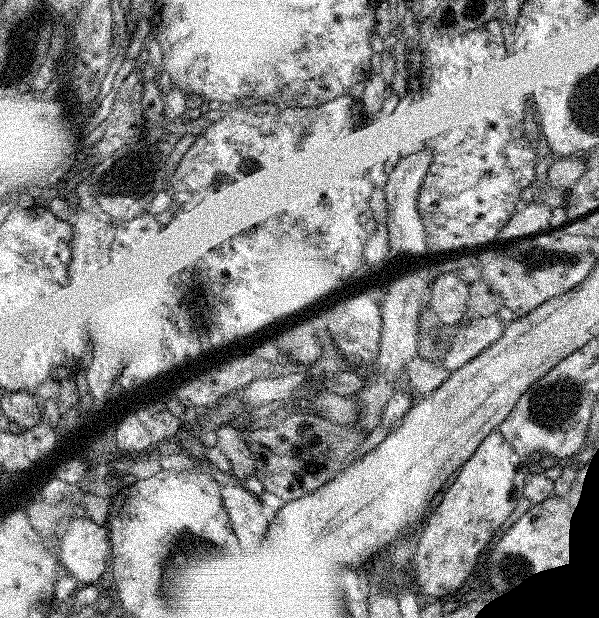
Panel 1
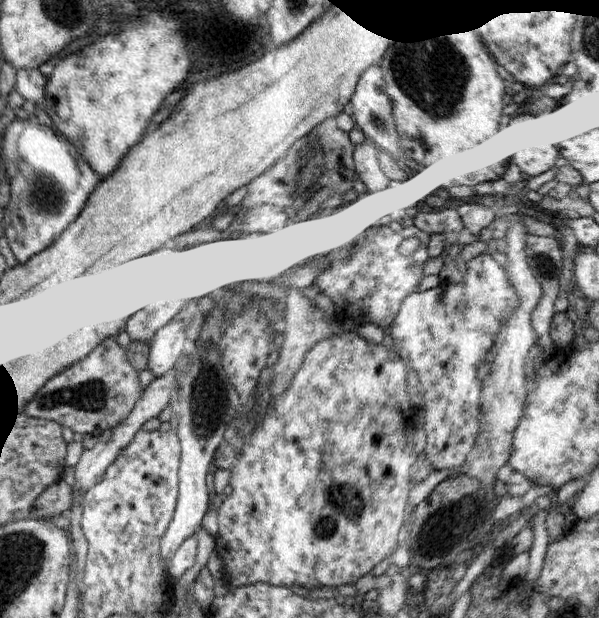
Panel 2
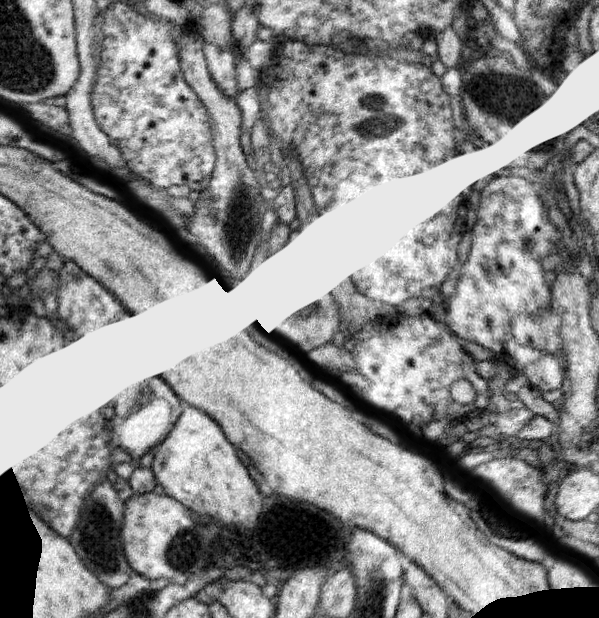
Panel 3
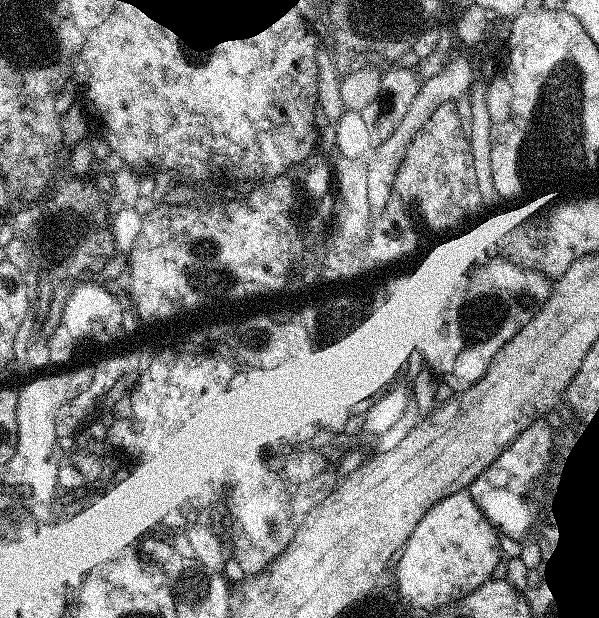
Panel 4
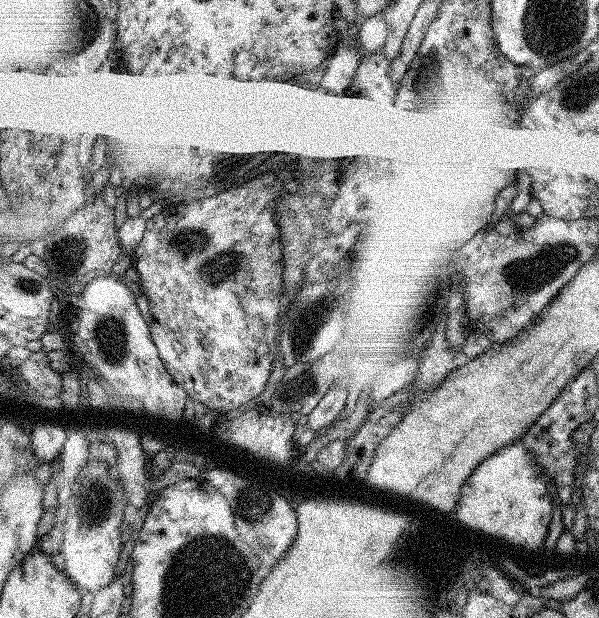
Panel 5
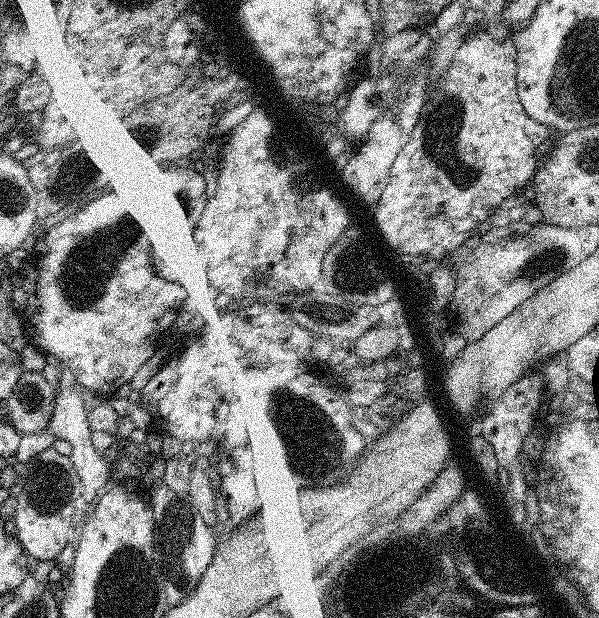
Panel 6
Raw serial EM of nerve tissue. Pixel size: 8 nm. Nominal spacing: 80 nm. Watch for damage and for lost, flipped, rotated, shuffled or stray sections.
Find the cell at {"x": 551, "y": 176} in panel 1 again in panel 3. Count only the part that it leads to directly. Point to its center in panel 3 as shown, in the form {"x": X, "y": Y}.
{"x": 54, "y": 117}

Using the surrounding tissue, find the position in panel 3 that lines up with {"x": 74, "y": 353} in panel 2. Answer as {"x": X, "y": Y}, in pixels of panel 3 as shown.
{"x": 112, "y": 216}

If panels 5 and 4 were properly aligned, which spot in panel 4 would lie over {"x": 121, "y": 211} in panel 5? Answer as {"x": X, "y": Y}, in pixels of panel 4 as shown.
{"x": 113, "y": 196}

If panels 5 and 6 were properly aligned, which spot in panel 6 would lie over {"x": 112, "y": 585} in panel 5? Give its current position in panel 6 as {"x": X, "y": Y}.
{"x": 58, "y": 563}

